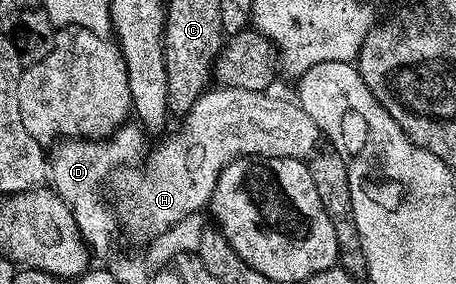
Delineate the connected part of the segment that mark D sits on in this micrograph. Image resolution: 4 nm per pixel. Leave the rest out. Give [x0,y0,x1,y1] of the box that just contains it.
[48,124,147,255]

